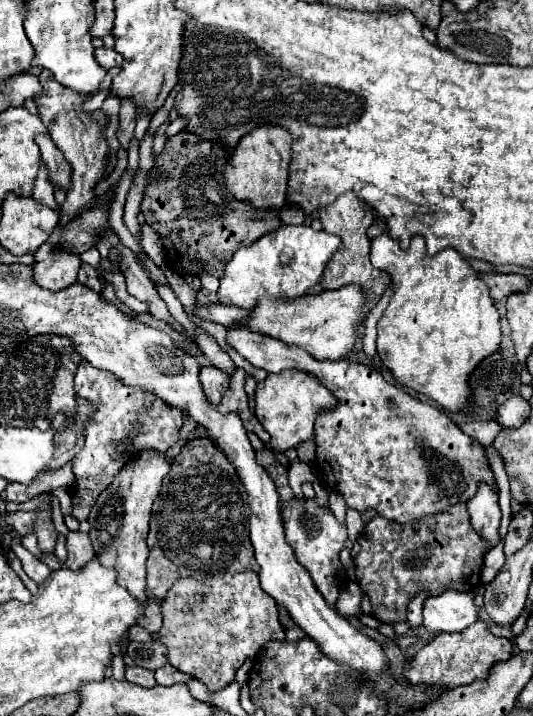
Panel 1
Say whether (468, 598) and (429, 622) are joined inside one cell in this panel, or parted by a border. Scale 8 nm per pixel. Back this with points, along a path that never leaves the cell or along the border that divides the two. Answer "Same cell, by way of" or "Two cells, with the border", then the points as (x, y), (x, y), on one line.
Same cell, by way of (446, 609)

